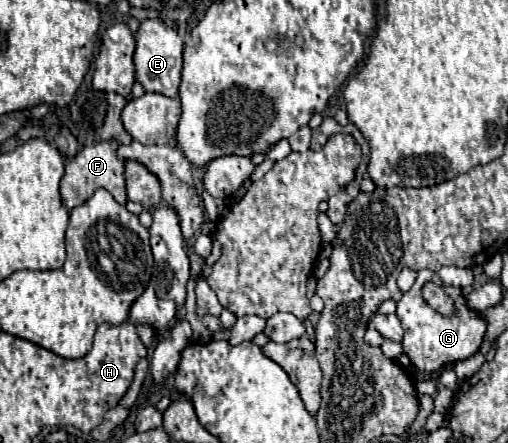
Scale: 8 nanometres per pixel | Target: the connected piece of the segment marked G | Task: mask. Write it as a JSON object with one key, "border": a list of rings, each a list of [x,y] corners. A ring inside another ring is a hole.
{"border":[[[421,270],[417,274],[417,280],[411,286],[411,290],[407,294],[403,294],[403,298],[397,302],[397,316],[399,316],[401,326],[405,330],[403,352],[409,356],[411,364],[419,372],[427,372],[427,374],[429,372],[439,372],[445,364],[459,362],[459,360],[465,360],[465,358],[477,354],[479,352],[479,346],[483,342],[485,330],[487,330],[485,318],[467,306],[467,300],[463,296],[461,288],[443,284],[441,278],[437,276],[437,272],[433,272],[433,270]],[[429,280],[435,282],[435,284],[439,284],[439,286],[443,286],[443,290],[455,300],[455,306],[457,306],[455,316],[445,318],[445,316],[437,314],[433,308],[429,308],[425,304],[425,300],[421,298],[421,286],[425,282],[429,282]]]}

